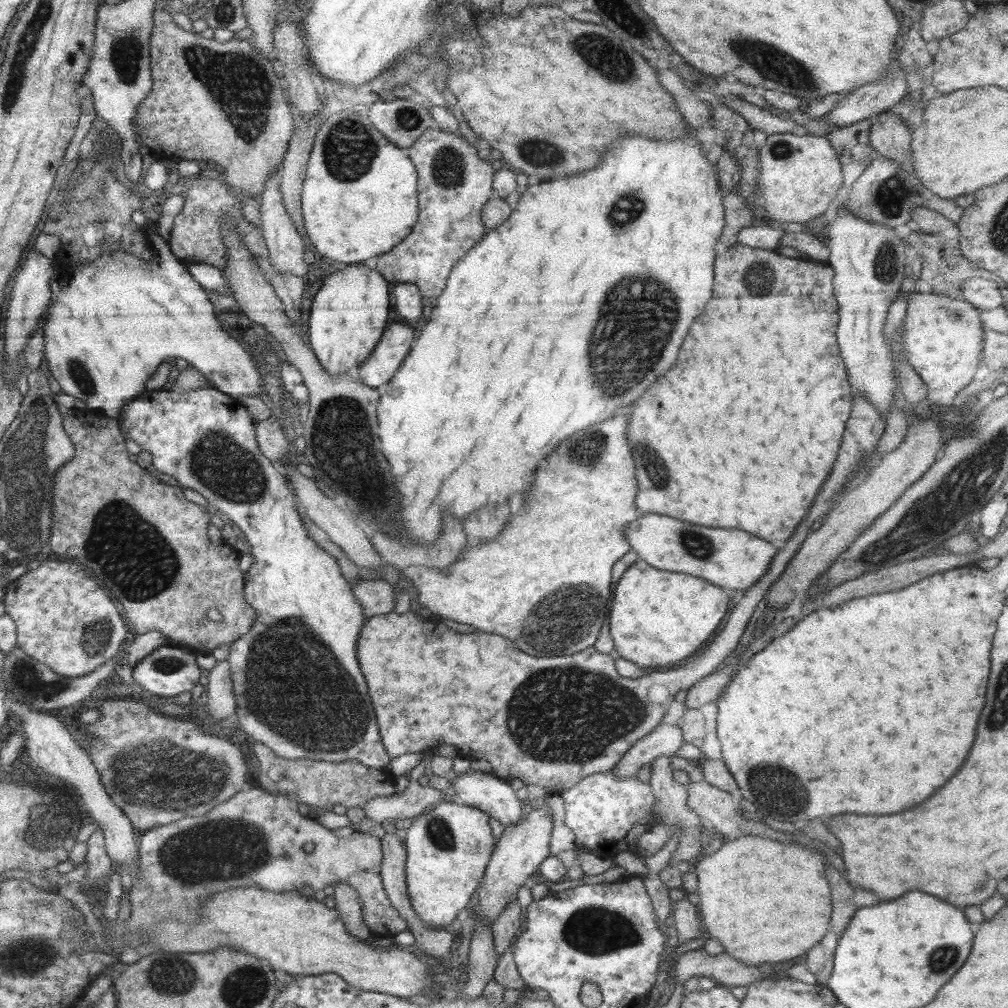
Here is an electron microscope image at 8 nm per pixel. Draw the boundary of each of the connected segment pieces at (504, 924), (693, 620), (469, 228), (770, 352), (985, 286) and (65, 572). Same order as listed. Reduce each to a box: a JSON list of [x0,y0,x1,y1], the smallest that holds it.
[[492,899,524,958],[608,558,729,668],[375,126,495,300],[626,242,854,549],[962,278,1002,310],[3,557,128,677]]

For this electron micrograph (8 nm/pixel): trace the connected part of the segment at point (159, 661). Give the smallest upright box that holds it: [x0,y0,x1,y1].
[132,644,205,696]

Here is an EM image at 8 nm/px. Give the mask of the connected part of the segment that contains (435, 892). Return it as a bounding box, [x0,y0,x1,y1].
[403,800,494,928]

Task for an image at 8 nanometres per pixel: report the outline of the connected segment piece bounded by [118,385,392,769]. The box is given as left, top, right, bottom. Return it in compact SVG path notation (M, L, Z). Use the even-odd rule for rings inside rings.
M202 385L200 390L186 391L182 394L174 391L165 390L164 388L156 391L144 391L143 394L130 400L120 413L119 422L124 426L124 436L127 439L134 440L141 450L148 450L152 454L151 469L154 472L169 474L172 478L178 480L180 486L191 488L200 492L214 511L222 515L231 524L235 523L246 536L246 541L252 547L252 566L243 573L244 576L244 596L245 601L256 610L256 620L254 626L242 634L231 643L228 662L231 670L231 680L233 684L234 698L236 700L239 727L252 736L254 742L260 742L266 747L271 748L275 755L288 760L311 759L325 762L347 762L355 761L360 765L367 766L370 769L386 768L392 758L386 753L382 745L379 726L376 724L374 708L366 690L366 682L362 682L362 674L358 668L356 660L356 641L360 635L360 629L364 627L365 619L362 608L357 598L351 591L351 586L346 582L346 578L340 572L337 560L320 545L318 545L310 536L310 531L306 529L302 517L300 517L301 508L298 506L297 498L292 490L288 477L285 473L277 470L277 466L269 458L266 458L258 447L256 441L256 421L252 419L250 411L238 399L232 399L228 395L216 390L214 387Z

